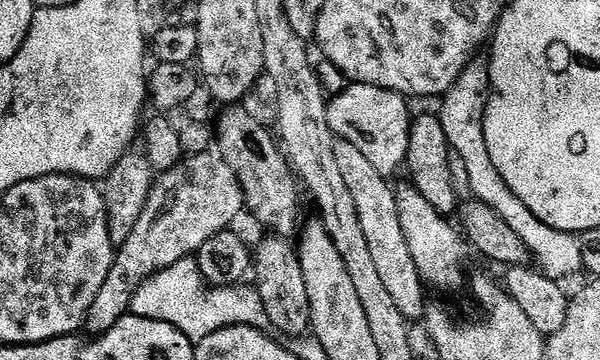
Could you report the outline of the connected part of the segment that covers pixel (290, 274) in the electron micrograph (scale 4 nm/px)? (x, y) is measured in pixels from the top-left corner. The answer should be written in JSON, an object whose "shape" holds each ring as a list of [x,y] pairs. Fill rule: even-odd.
{"shape":[[[267,237],[271,239],[267,239],[263,244],[258,248],[257,246],[254,248],[253,256],[254,256],[254,264],[253,264],[253,275],[256,279],[259,278],[259,283],[257,282],[257,290],[259,296],[263,298],[263,307],[267,313],[268,320],[273,324],[276,323],[277,326],[280,327],[281,330],[284,331],[287,335],[295,335],[294,337],[303,337],[308,334],[309,328],[312,326],[311,324],[311,298],[309,297],[309,289],[305,287],[305,273],[301,269],[301,261],[299,260],[299,253],[296,247],[296,244],[292,242],[290,238],[287,237]]]}

